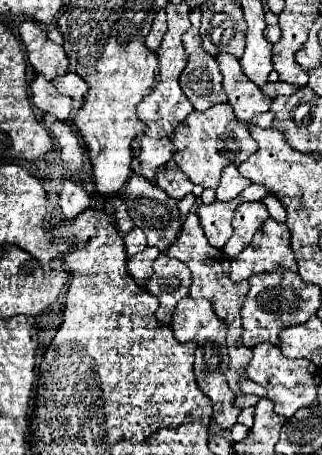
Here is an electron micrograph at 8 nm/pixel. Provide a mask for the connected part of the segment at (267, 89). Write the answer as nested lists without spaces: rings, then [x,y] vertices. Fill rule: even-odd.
[[[278,80],[278,82],[266,82],[266,84],[264,84],[260,90],[262,90],[266,96],[270,96],[270,98],[276,98],[276,96],[282,96],[282,94],[292,94],[292,92],[296,92],[298,88]]]

